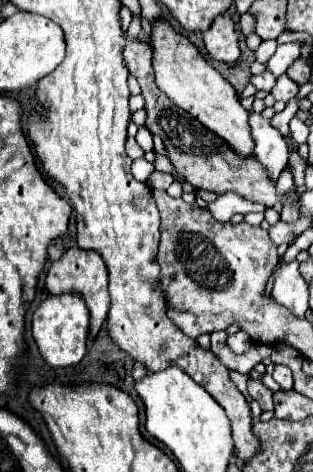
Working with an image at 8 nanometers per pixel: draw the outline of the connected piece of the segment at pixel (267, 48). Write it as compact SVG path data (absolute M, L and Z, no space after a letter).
M262 41L262 45L256 49L256 61L260 63L268 63L268 59L274 55L276 51L276 41Z

